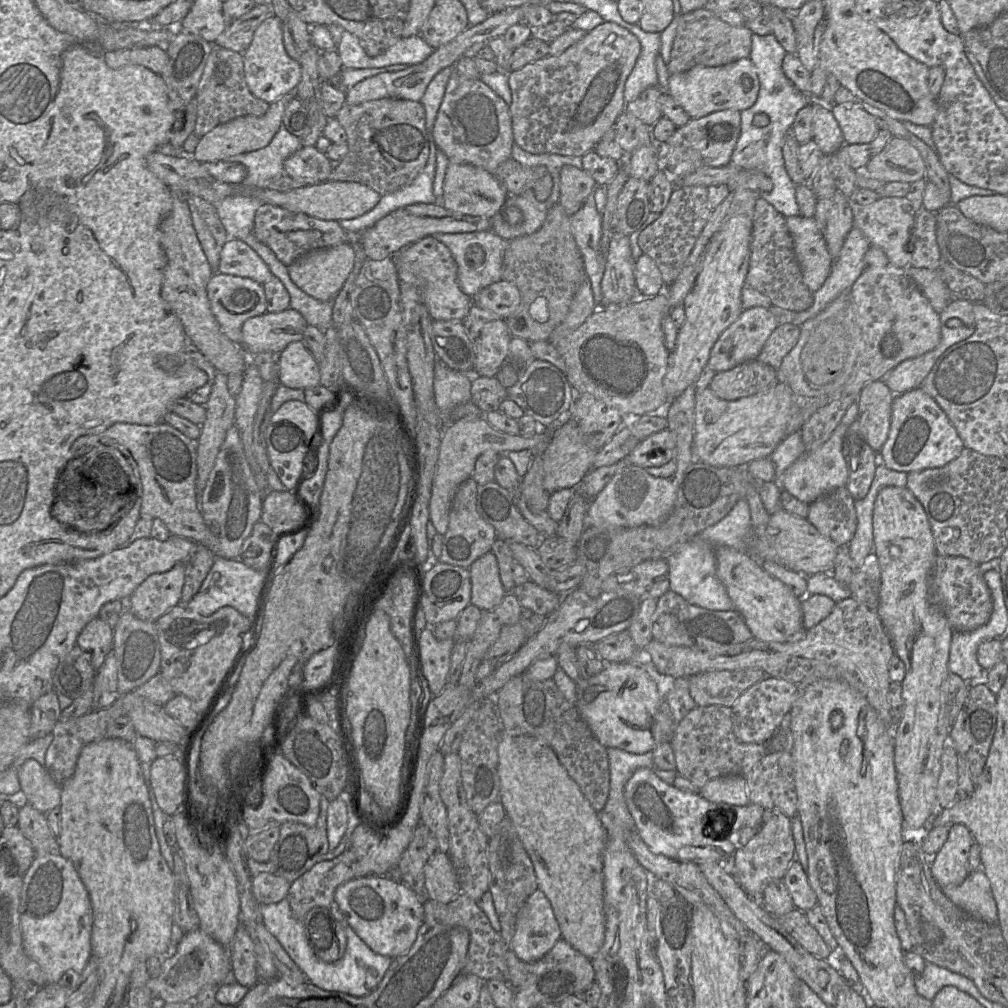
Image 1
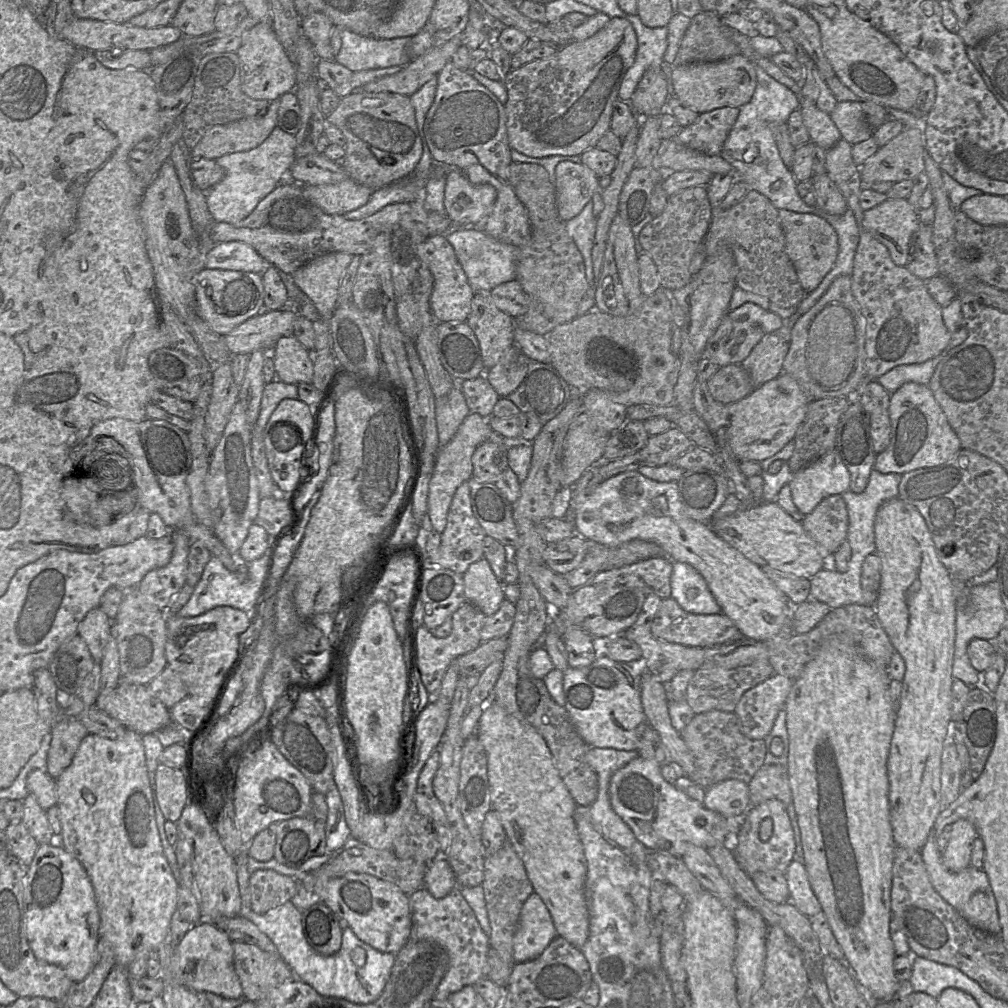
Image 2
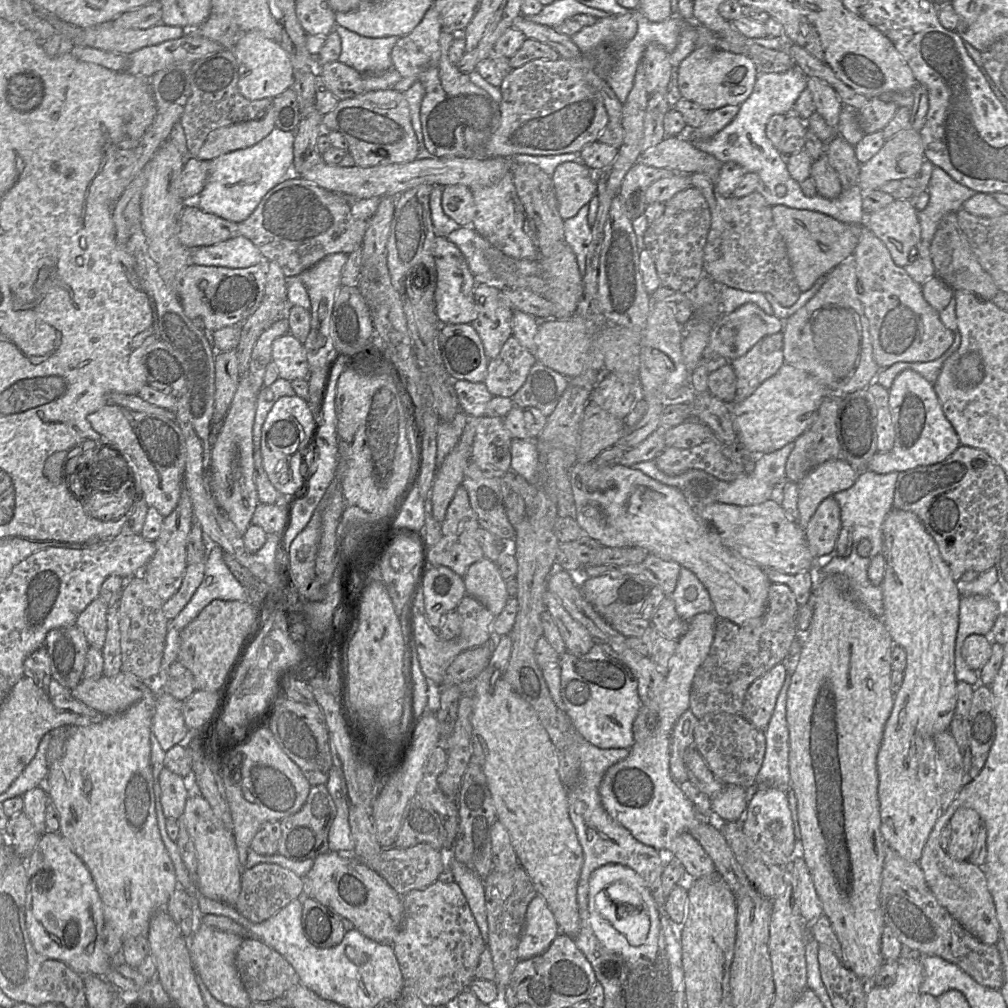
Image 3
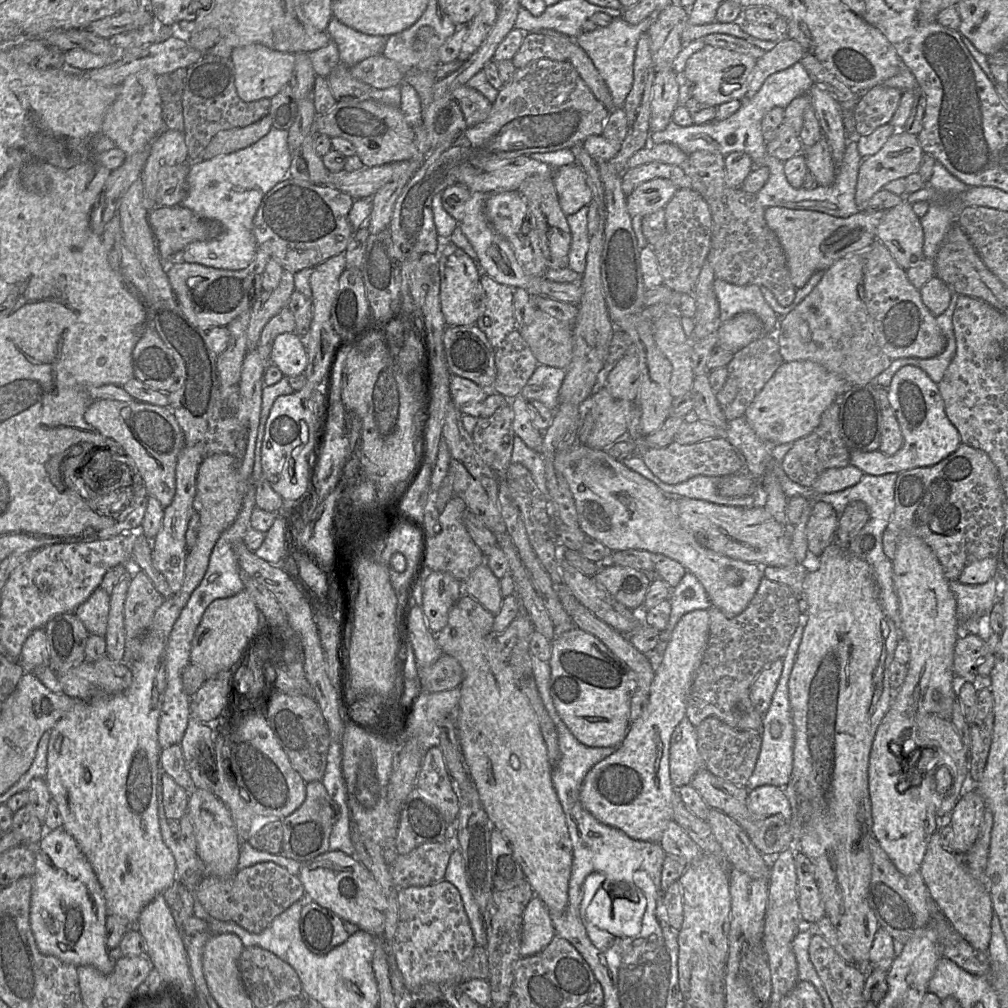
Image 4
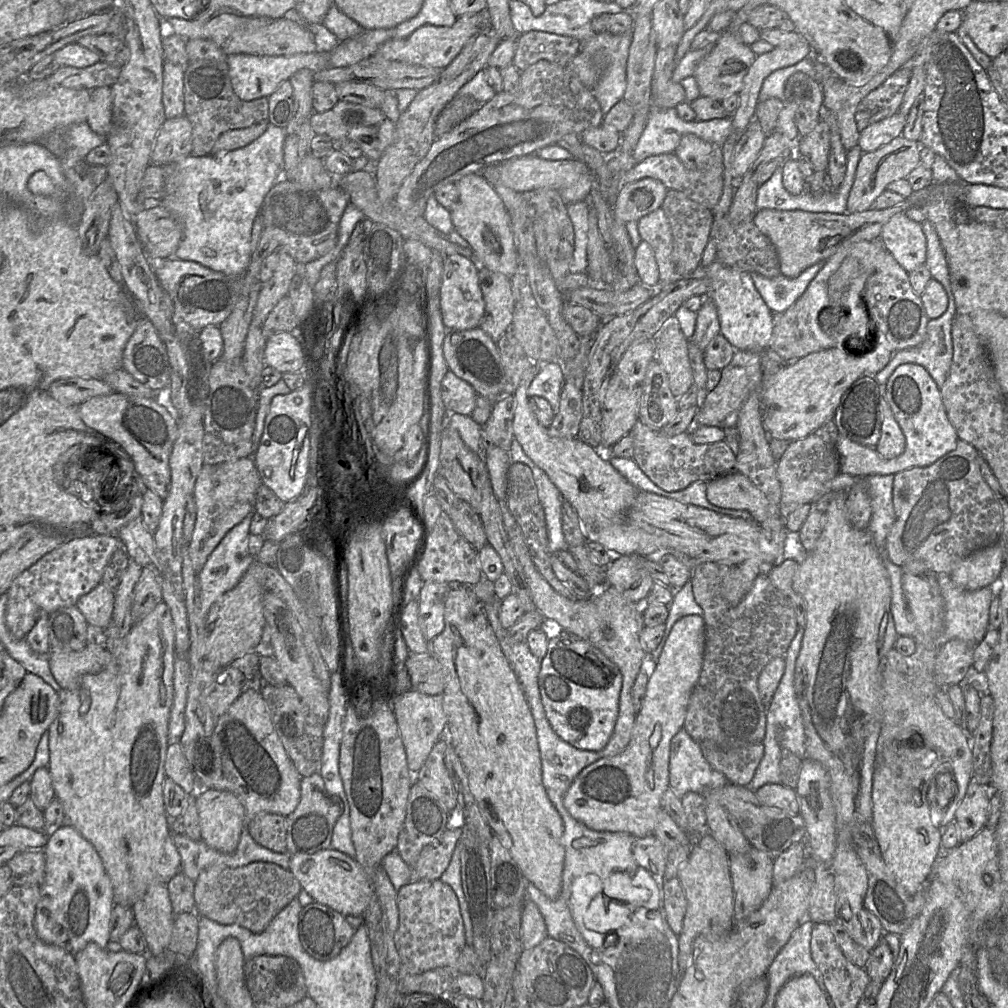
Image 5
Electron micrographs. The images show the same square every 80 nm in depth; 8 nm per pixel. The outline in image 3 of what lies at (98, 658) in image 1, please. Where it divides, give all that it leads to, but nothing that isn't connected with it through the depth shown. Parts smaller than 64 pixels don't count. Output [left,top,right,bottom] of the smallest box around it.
[76,596,108,650]

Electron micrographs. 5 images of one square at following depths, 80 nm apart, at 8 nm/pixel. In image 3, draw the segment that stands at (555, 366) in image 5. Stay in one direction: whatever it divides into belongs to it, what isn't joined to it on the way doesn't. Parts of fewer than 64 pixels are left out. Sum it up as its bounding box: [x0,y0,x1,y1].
[511,361,568,417]

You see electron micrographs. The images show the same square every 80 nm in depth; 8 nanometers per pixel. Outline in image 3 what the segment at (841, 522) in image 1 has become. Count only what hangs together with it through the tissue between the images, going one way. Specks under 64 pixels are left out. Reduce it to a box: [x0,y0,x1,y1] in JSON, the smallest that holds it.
[805,496,841,558]

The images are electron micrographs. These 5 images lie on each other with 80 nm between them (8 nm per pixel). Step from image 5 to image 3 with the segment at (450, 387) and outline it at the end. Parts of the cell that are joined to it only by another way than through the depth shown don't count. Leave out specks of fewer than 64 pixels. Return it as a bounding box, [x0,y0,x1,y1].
[454,380,493,418]

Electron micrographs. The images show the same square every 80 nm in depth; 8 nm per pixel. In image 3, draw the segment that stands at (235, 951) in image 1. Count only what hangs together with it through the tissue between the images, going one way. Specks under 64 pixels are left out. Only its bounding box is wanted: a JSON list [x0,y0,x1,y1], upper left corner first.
[235,939,300,1002]

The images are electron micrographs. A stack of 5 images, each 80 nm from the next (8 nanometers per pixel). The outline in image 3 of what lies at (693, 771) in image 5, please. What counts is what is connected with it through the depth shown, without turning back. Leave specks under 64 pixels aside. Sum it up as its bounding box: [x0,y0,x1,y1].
[669,709,698,785]

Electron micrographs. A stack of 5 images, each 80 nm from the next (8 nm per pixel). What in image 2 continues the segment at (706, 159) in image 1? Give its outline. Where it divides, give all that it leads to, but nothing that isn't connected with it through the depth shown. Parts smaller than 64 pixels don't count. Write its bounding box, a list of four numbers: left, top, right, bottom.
[676,106,739,155]

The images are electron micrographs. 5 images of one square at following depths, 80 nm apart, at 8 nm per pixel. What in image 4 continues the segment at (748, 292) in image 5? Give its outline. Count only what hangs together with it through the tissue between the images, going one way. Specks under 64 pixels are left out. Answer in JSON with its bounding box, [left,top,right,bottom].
[713,278,779,334]

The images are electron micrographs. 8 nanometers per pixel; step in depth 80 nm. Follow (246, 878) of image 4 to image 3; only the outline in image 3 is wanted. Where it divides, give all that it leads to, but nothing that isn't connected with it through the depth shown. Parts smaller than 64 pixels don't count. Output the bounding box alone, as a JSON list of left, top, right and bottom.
[235,863,304,923]

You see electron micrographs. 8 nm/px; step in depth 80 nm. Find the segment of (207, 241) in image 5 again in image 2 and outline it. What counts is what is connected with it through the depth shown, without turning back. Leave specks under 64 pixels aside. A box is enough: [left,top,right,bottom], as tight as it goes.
[205,126,296,275]

